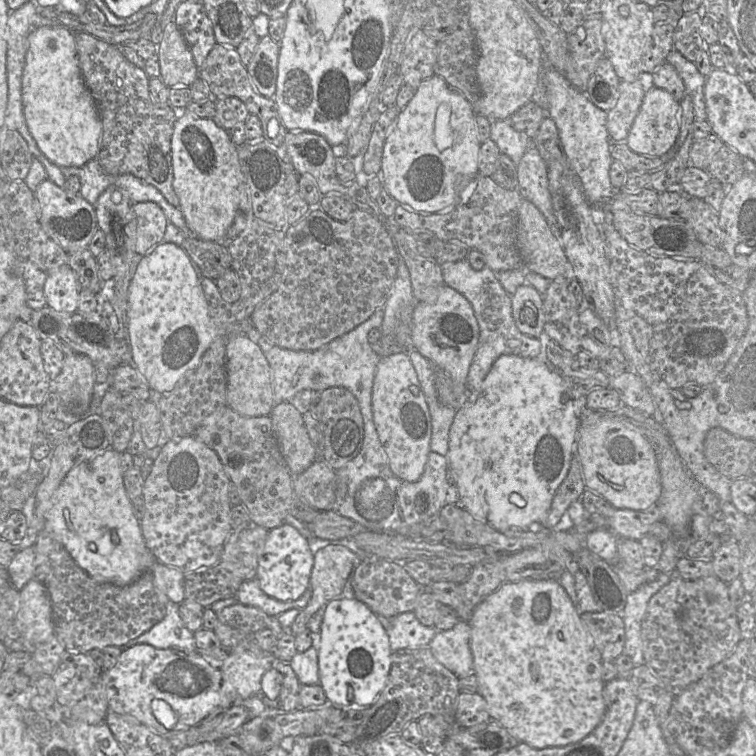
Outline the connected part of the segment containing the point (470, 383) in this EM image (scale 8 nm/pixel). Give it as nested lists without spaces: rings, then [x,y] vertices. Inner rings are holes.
[[[467,259],[447,262],[441,265],[444,284],[457,290],[471,304],[480,329],[480,338],[469,368],[466,387],[477,391],[494,362],[501,355],[517,355],[524,358],[537,358],[540,350],[540,339],[523,334],[516,326],[512,316],[511,295],[497,279],[497,274],[485,266],[481,270],[471,267]]]

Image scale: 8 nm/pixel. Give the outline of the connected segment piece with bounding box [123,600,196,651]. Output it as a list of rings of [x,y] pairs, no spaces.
[[[170,600],[165,617],[150,630],[129,641],[123,650],[134,645],[145,643],[156,648],[177,648],[184,651],[195,651],[194,633],[183,622],[179,604]]]

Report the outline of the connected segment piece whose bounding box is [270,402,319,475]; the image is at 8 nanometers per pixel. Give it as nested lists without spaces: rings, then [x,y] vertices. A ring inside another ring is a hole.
[[[291,402],[274,405],[270,413],[277,441],[292,475],[304,472],[319,457],[302,414]]]

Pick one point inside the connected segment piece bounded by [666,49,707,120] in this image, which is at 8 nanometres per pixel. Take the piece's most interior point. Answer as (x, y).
(694, 81)

